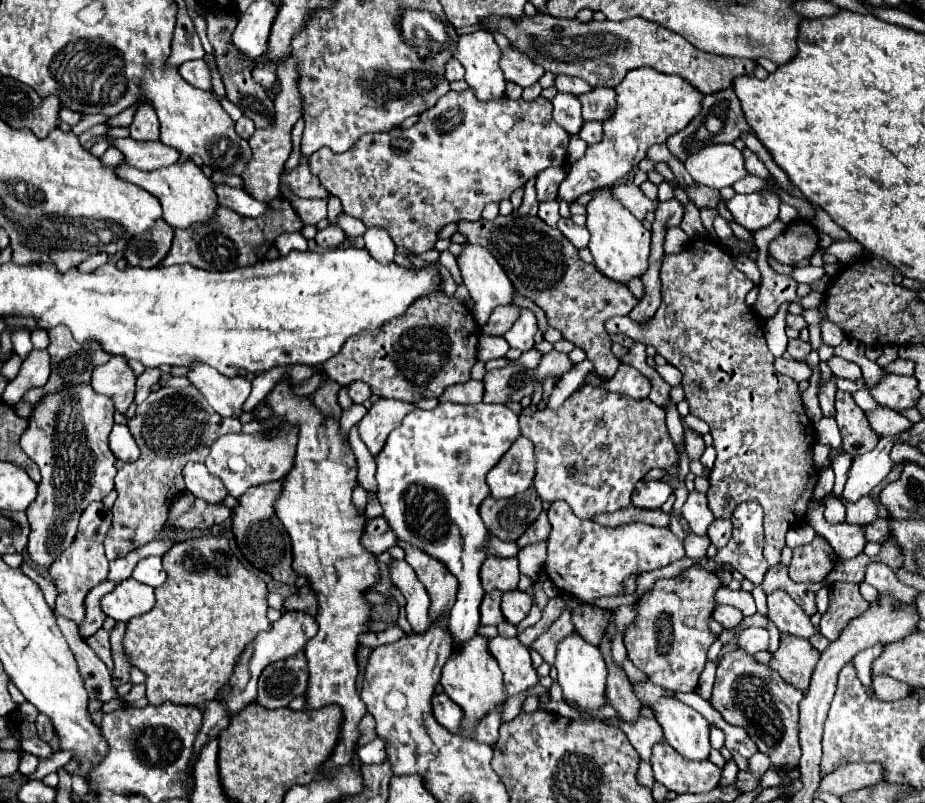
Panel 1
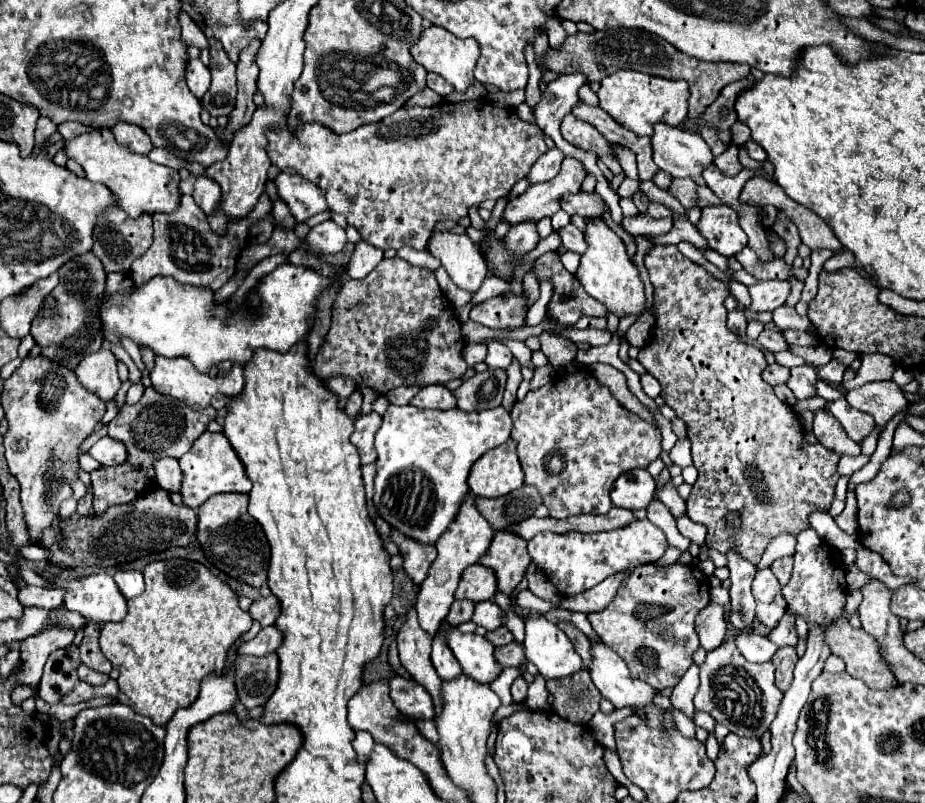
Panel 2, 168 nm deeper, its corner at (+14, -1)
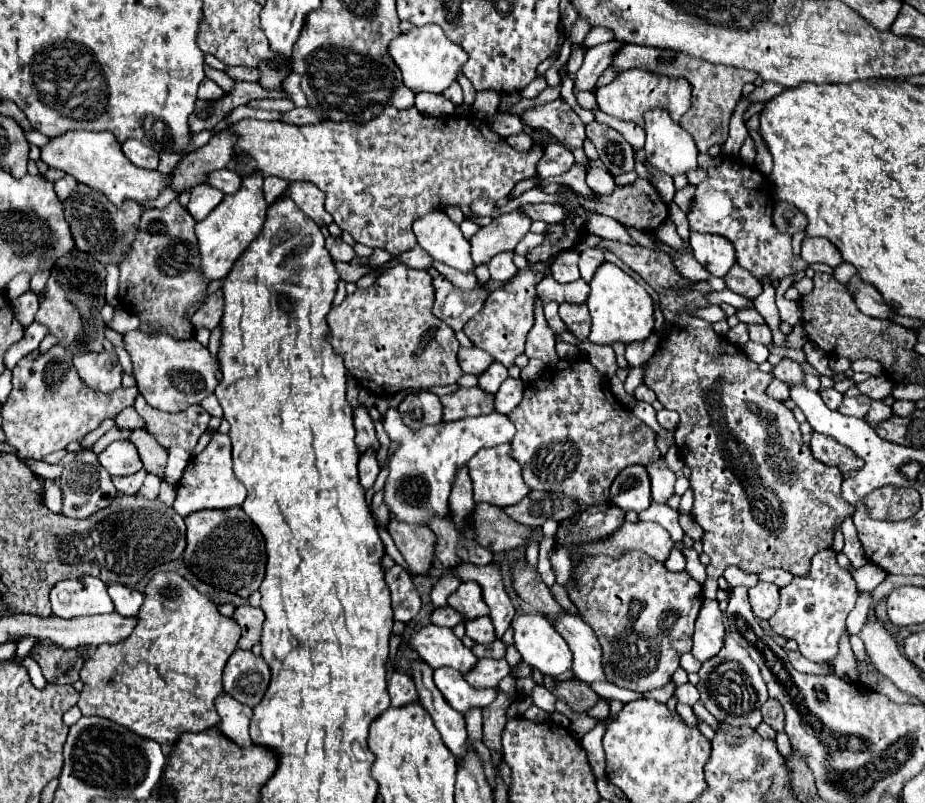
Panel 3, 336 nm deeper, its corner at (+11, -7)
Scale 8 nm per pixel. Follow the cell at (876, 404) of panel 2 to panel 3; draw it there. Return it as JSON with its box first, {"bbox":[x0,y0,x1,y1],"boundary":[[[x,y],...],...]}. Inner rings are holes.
{"bbox":[837,394,869,418],"boundary":[[[863,394],[857,396],[857,398],[843,396],[843,402],[837,408],[837,412],[845,414],[845,416],[855,416],[855,418],[865,418],[867,410],[869,410],[869,398],[863,396]]]}

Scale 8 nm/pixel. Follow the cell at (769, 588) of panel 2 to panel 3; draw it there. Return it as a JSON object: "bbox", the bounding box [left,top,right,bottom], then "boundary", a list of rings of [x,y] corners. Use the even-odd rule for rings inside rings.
{"bbox":[749,582,779,620],"boundary":[[[759,582],[757,586],[749,588],[749,602],[753,608],[753,614],[761,620],[767,620],[773,616],[773,612],[779,606],[779,588],[775,584]]]}

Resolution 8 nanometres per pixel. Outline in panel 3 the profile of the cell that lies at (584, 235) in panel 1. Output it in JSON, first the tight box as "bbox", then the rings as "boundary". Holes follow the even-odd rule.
{"bbox":[579,248,605,282],"boundary":[[[589,248],[585,252],[581,252],[581,260],[579,260],[579,270],[581,270],[581,278],[585,282],[591,282],[597,266],[601,266],[601,262],[605,262],[603,252],[597,248]]]}

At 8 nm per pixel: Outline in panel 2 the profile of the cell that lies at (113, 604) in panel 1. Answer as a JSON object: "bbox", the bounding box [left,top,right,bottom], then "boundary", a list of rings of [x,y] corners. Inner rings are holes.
{"bbox":[56,574,128,624],"boundary":[[[90,574],[80,580],[64,580],[56,582],[56,586],[64,586],[68,592],[64,596],[64,604],[68,610],[86,616],[86,622],[106,624],[118,622],[126,618],[128,600],[122,598],[114,578],[108,574]]]}

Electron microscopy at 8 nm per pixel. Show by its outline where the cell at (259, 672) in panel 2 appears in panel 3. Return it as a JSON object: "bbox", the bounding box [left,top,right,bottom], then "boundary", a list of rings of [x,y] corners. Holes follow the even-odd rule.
{"bbox":[223,650,269,706],"boundary":[[[235,650],[223,670],[223,690],[241,704],[255,706],[261,702],[269,686],[269,666],[261,656],[245,650]]]}

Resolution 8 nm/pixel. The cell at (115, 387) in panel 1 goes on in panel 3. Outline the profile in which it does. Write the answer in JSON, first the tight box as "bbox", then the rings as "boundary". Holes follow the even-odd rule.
{"bbox":[73,350,123,392],"boundary":[[[103,350],[97,354],[75,354],[73,364],[85,384],[95,390],[111,392],[121,386],[123,370],[115,352]]]}

